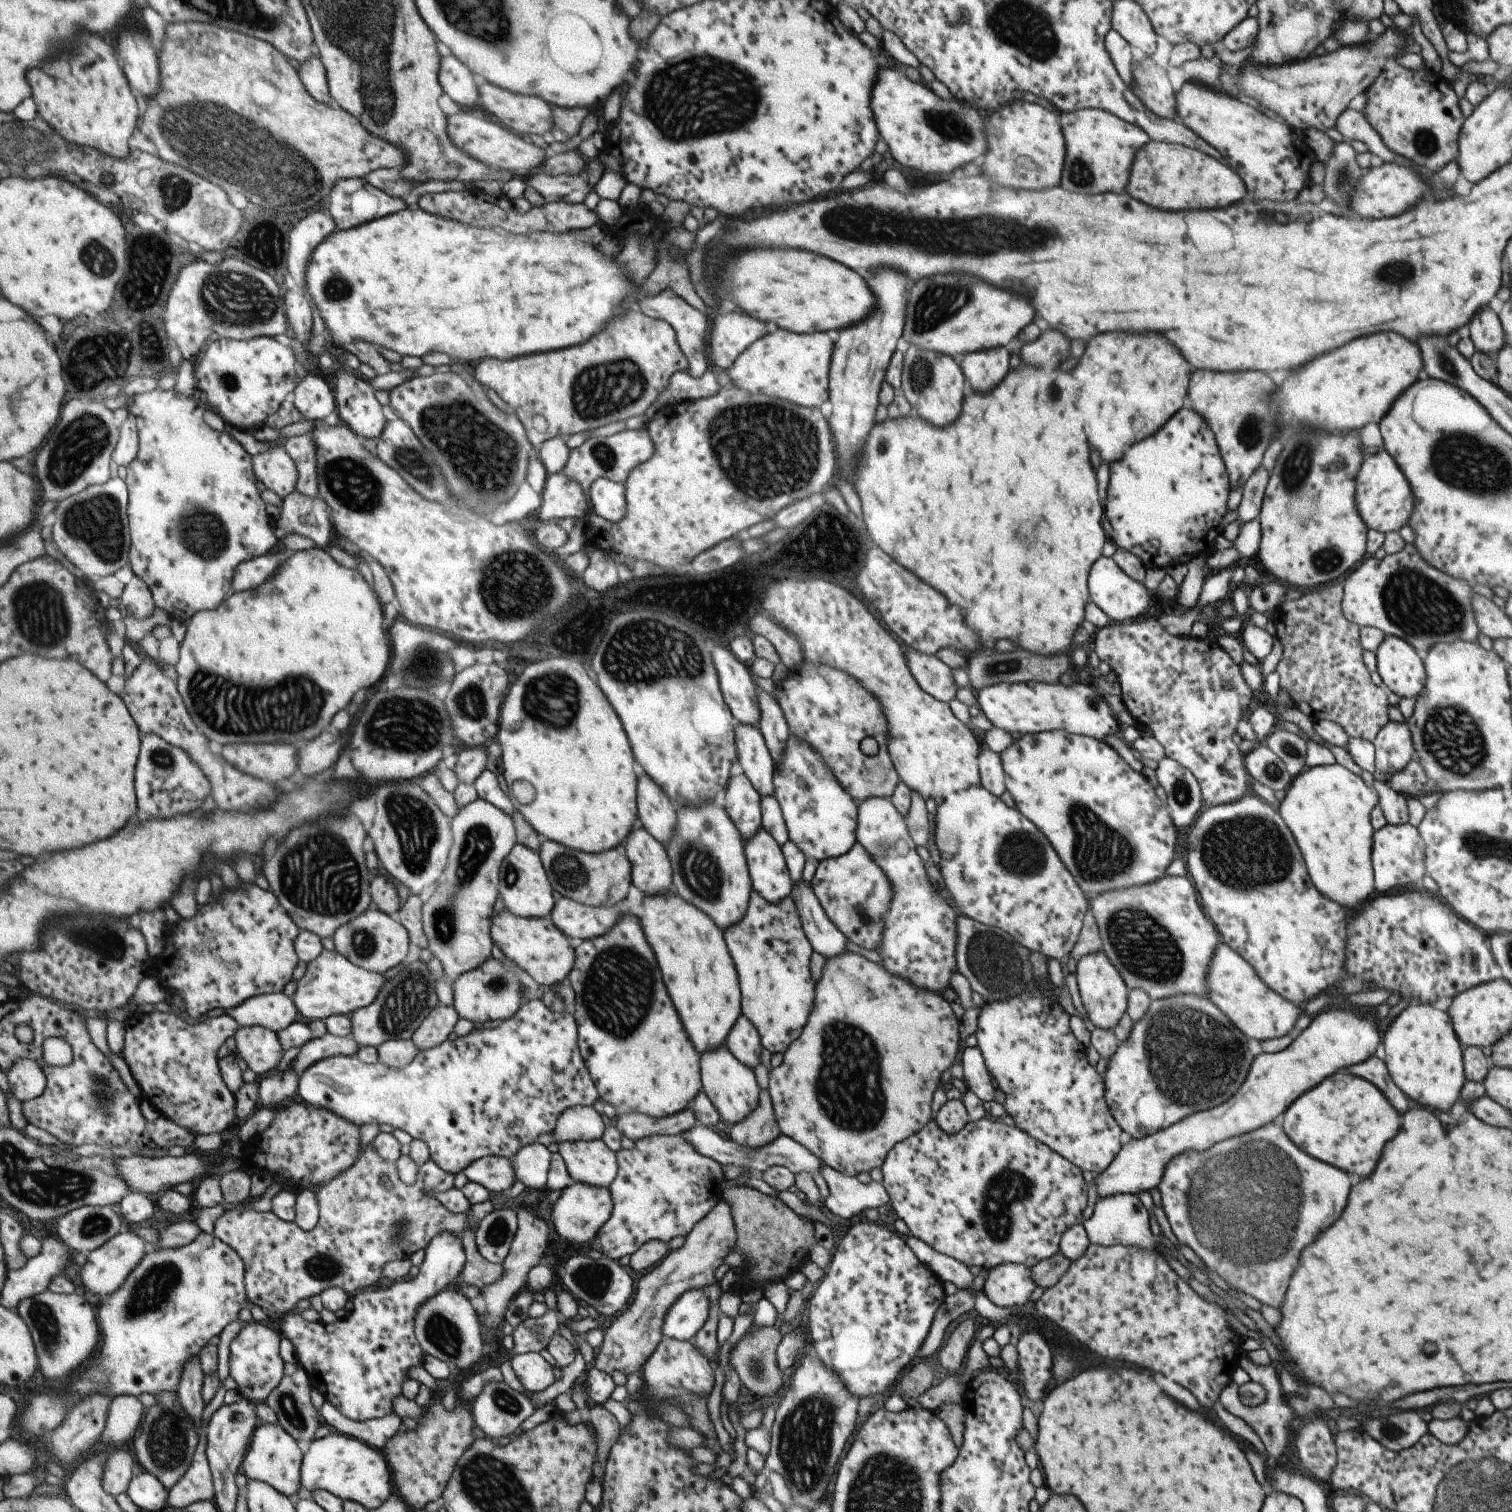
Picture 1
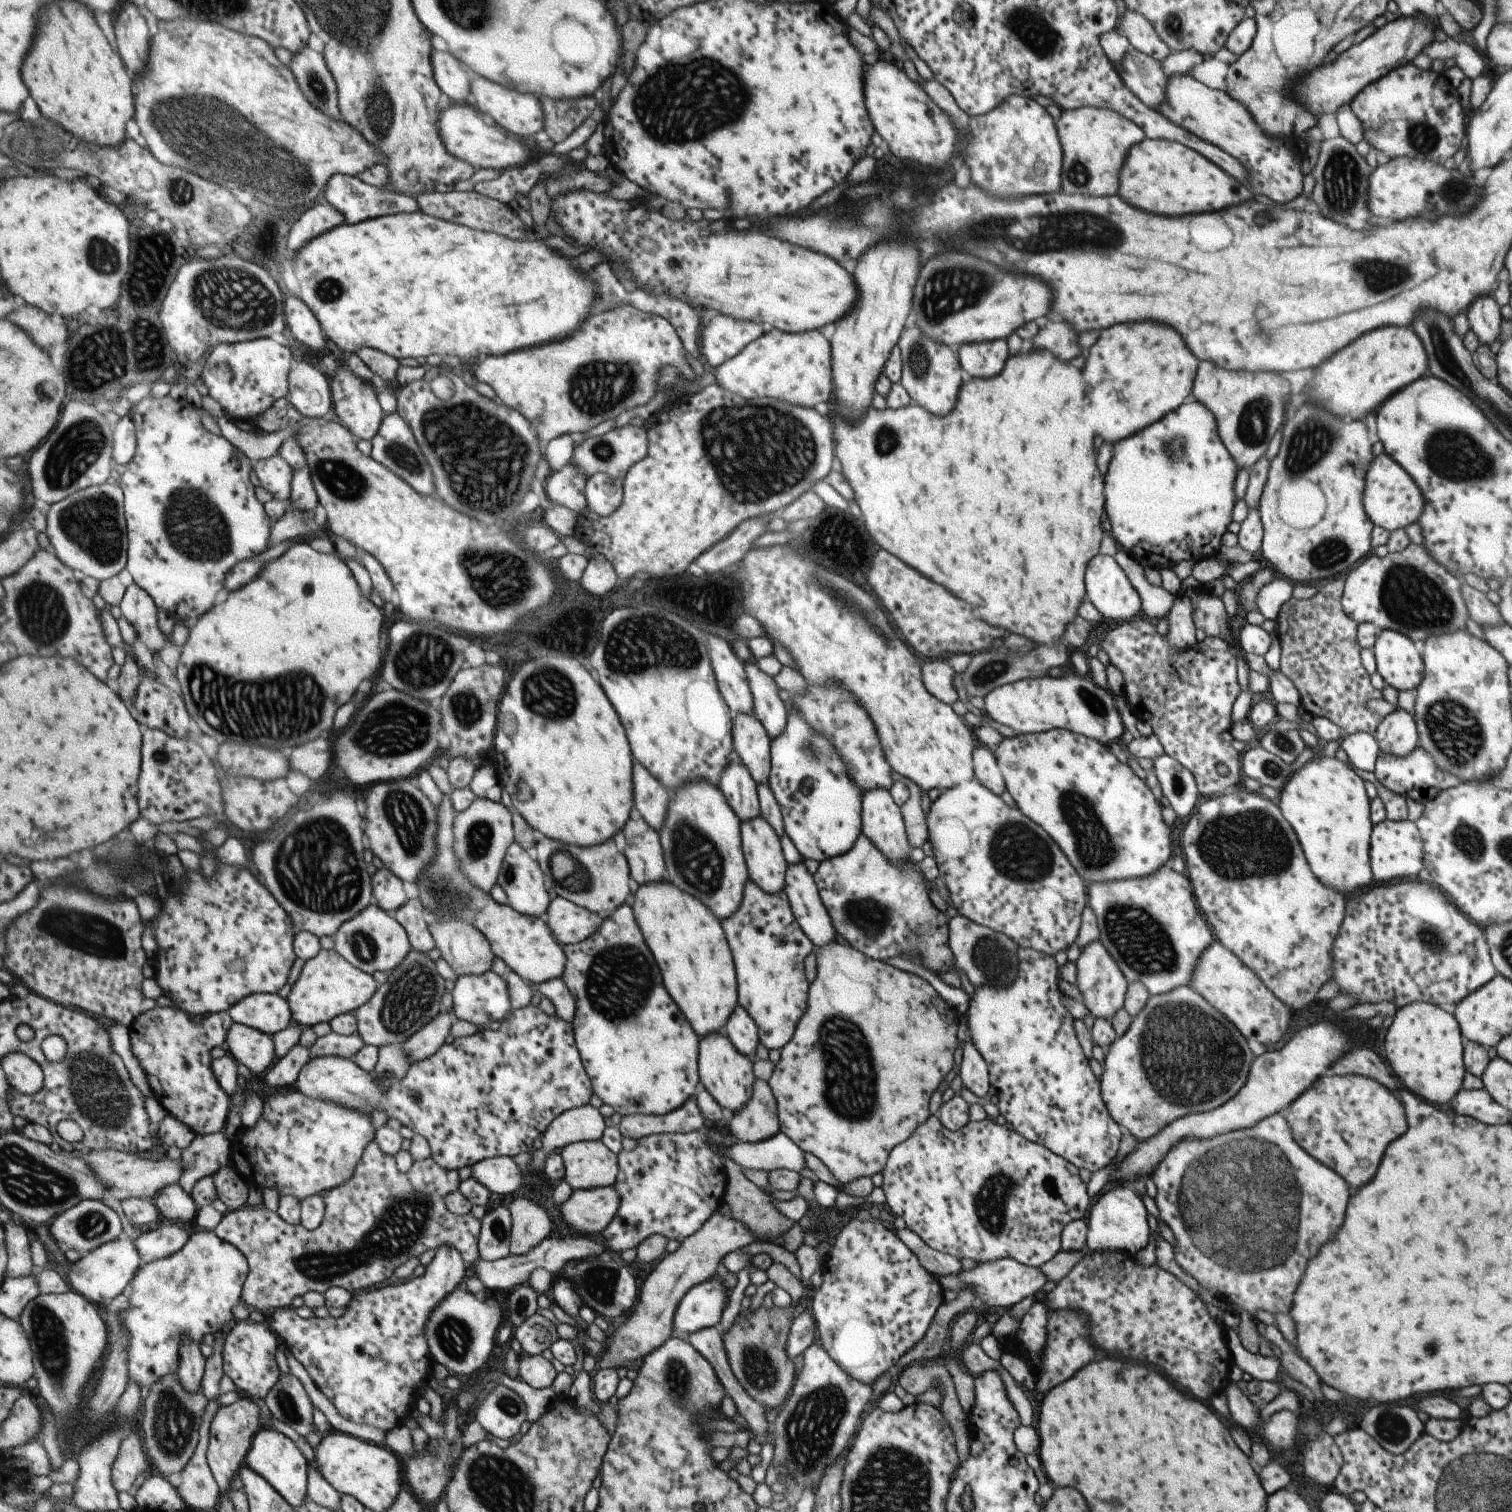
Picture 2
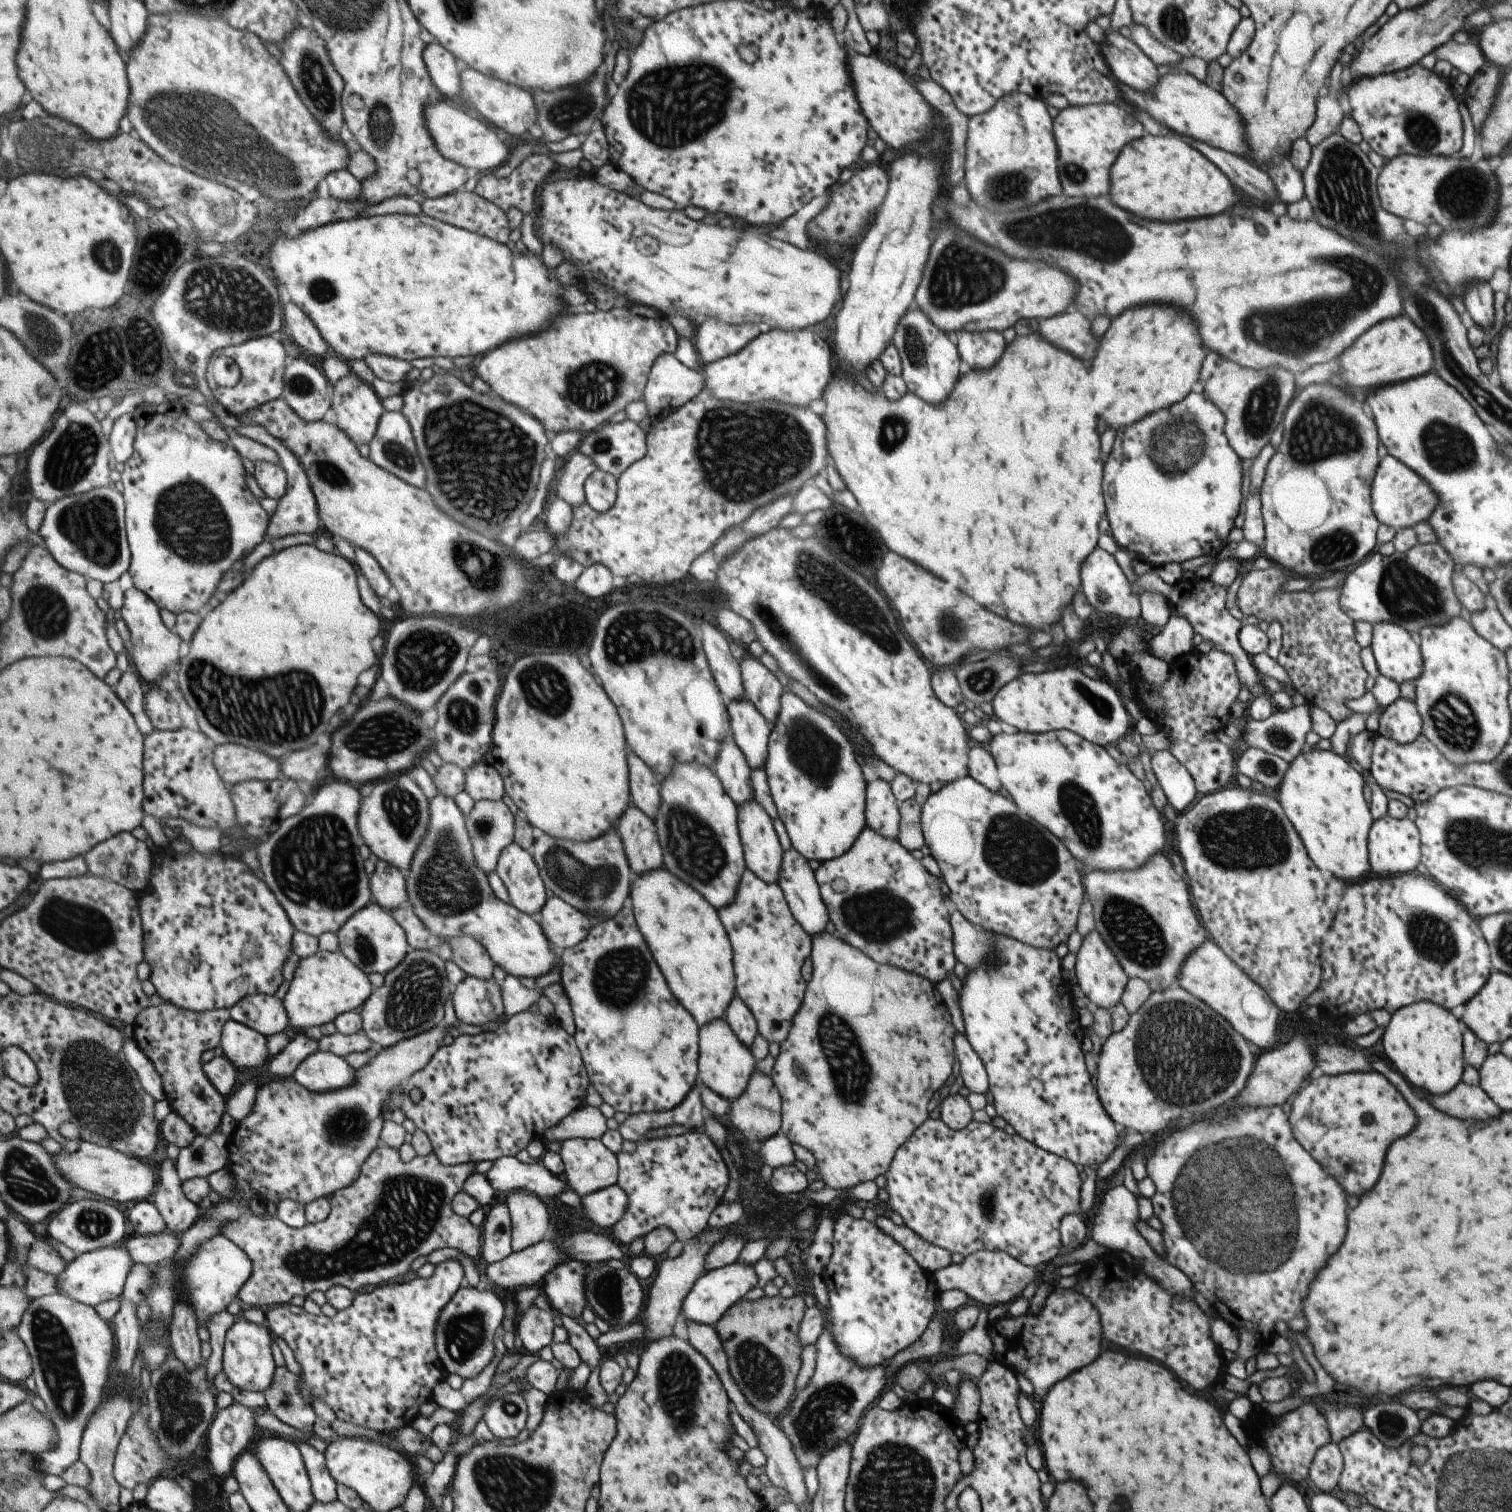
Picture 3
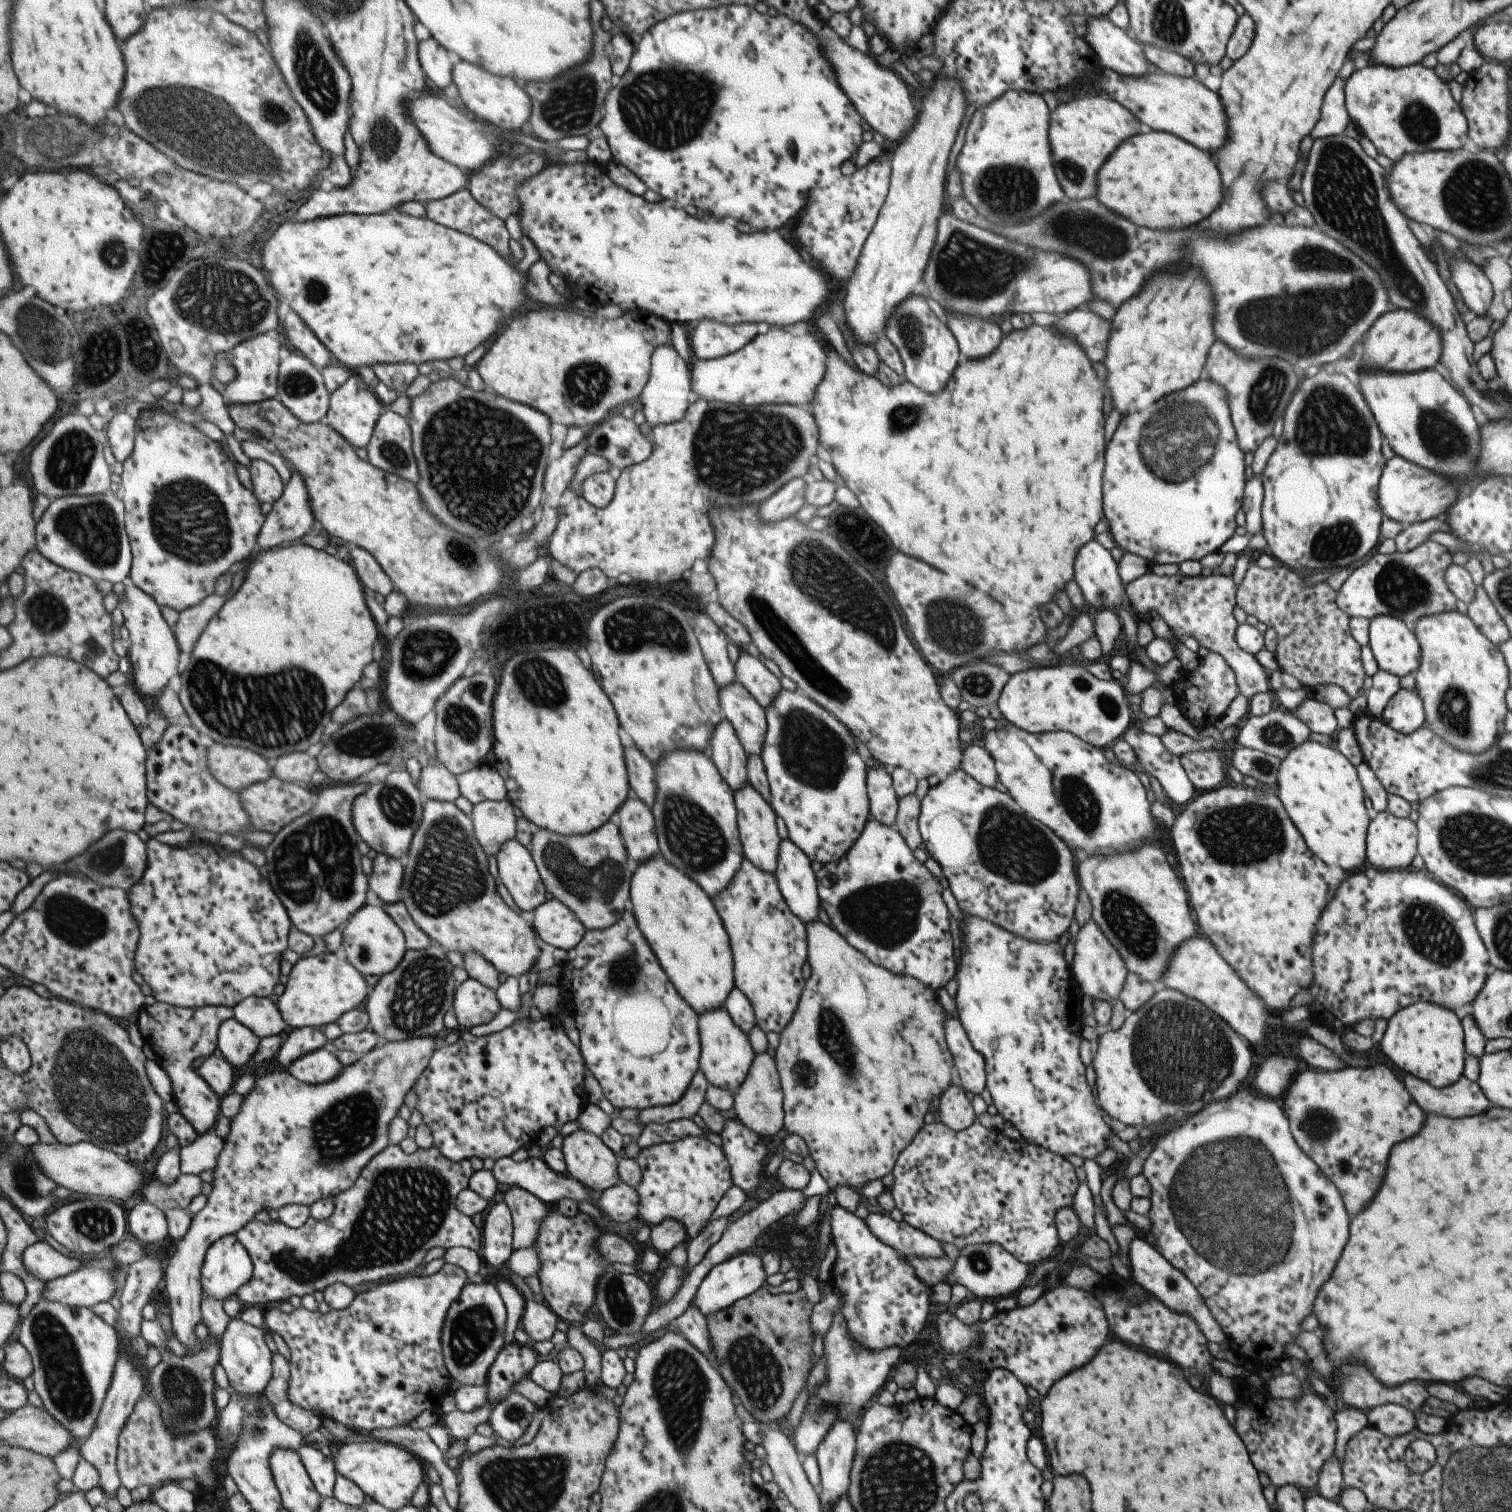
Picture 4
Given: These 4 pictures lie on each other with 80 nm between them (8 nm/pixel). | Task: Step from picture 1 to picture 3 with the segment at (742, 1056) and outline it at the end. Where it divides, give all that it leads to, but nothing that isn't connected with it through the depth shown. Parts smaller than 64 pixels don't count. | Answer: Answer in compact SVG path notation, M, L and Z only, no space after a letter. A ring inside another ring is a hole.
M737 995L726 1006L723 1017L732 1033L738 1038L738 1041L749 1048L755 1033L757 1033L756 1022L751 1011Z

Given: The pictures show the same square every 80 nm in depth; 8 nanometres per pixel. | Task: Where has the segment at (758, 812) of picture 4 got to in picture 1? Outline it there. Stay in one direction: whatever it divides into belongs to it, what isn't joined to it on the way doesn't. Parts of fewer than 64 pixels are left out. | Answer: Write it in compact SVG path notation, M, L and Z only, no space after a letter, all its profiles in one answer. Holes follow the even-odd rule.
M763 827L746 838L743 846L752 890L764 901L781 902L790 894L791 881L780 846Z

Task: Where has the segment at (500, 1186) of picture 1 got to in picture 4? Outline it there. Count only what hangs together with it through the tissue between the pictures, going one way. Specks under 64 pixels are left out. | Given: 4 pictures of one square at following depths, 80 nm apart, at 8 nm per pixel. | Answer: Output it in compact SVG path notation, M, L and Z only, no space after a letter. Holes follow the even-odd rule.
M541 1156L528 1157L525 1161L515 1162L513 1158L503 1157L495 1160L491 1171L498 1178L499 1182L512 1186L520 1186L538 1196L545 1204L557 1203L562 1198L570 1198L577 1202L589 1202L596 1205L601 1198L601 1194L595 1194L592 1188L583 1184L579 1179L571 1177L569 1174L556 1173Z

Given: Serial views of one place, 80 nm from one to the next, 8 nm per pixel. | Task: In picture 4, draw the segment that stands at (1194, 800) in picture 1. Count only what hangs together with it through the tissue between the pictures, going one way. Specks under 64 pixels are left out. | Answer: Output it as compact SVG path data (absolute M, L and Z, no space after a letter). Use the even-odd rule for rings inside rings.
M1128 703L1128 709L1131 712L1130 725L1125 729L1121 738L1133 749L1136 756L1136 764L1138 771L1147 772L1149 776L1153 776L1159 782L1161 788L1165 791L1168 801L1177 809L1183 807L1193 798L1195 788L1189 782L1178 756L1171 754L1162 744L1160 736L1149 734L1141 729L1140 722L1142 716L1137 712L1139 706Z

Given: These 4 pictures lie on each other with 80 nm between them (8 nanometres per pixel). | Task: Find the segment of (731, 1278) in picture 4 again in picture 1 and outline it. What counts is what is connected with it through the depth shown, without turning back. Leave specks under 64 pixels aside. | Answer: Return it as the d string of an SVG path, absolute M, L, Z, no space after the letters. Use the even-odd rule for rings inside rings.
M702 1287L685 1291L666 1312L661 1334L665 1338L690 1341L707 1320L709 1298Z

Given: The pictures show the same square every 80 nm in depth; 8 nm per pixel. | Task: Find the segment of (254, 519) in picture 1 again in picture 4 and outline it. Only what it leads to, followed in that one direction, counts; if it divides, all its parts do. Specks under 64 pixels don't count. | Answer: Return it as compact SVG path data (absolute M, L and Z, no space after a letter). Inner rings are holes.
M153 405L150 411L153 413L151 418L137 418L138 433L134 453L124 462L121 475L121 499L126 506L126 529L134 552L134 566L130 577L133 584L150 594L161 606L170 606L181 612L200 605L207 597L216 592L216 586L223 574L233 572L239 567L239 562L247 561L255 554L255 550L258 550L259 547L258 534L261 533L266 516L263 516L263 512L261 512L262 502L259 502L255 493L239 480L236 464L226 454L220 442L205 436L191 423L181 422L173 416L163 414L158 406Z

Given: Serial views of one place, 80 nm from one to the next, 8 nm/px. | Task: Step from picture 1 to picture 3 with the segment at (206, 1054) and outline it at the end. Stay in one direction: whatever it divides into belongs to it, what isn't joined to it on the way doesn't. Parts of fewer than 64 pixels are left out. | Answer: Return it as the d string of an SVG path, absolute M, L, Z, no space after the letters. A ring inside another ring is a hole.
M163 1003L160 1005L149 1005L138 1016L138 1020L133 1023L133 1036L137 1044L144 1050L149 1060L149 1065L155 1068L162 1076L164 1089L172 1110L179 1113L199 1135L210 1135L220 1130L222 1118L227 1110L227 1097L221 1094L218 1088L211 1082L205 1070L205 1063L201 1062L201 1054L207 1050L213 1050L220 1046L223 1029L233 1018L231 1009L213 1009L203 1012L185 1010L175 1004Z

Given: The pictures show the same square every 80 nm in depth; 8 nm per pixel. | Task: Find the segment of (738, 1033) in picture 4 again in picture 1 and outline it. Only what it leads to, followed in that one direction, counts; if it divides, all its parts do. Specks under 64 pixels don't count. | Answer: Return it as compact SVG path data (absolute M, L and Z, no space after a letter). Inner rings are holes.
M724 1044L701 1054L700 1068L703 1093L707 1095L719 1113L720 1120L726 1125L731 1126L733 1123L739 1122L755 1108L760 1088L755 1083L753 1070L742 1065Z

